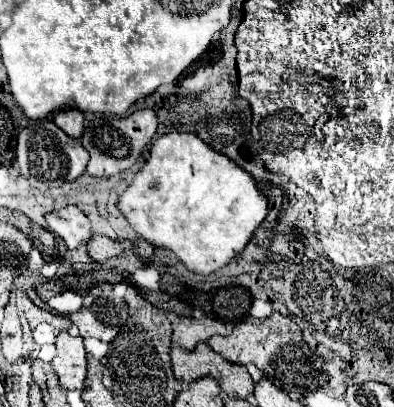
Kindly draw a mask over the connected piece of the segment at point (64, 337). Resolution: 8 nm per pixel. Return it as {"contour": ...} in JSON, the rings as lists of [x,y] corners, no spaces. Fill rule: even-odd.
{"contour":[[[60,332],[56,338],[56,348],[58,354],[52,360],[52,366],[58,374],[60,386],[64,384],[62,378],[70,376],[72,372],[72,390],[82,390],[86,378],[86,352],[82,338],[72,338],[68,332]]]}

